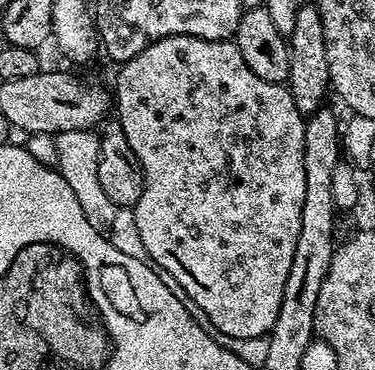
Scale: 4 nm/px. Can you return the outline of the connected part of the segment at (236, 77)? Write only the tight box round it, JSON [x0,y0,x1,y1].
[116,36,306,338]

